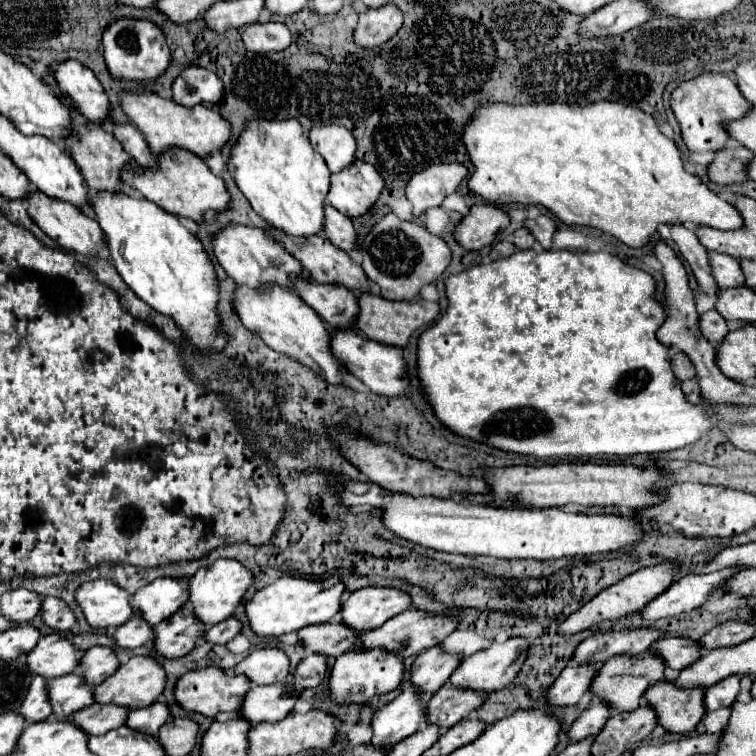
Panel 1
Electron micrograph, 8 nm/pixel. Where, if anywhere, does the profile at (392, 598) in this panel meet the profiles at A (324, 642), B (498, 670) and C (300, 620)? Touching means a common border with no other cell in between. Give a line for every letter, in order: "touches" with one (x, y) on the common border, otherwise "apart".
A: touches (348, 625)
B: apart
C: touches (342, 605)

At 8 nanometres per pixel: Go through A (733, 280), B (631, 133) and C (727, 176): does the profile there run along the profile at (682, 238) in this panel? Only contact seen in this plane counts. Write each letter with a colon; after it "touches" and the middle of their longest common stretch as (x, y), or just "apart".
A: touches (710, 270)
B: touches (679, 222)
C: apart

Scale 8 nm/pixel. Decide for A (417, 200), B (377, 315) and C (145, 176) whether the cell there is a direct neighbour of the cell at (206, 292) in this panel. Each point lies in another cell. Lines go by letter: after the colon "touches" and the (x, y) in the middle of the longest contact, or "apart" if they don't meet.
A: apart
B: apart
C: touches (160, 207)

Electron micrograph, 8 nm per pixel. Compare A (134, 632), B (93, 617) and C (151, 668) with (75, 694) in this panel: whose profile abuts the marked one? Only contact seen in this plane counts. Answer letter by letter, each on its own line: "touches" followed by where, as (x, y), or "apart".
A: apart
B: apart
C: touches (93, 696)

